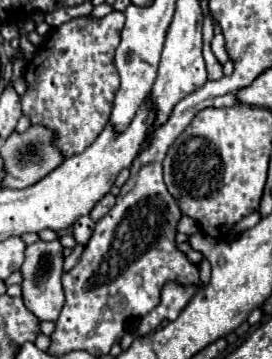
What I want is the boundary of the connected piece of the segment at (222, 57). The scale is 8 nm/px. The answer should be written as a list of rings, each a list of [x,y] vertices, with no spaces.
[[[213,21],[214,37],[211,43],[211,49],[221,65],[224,65],[228,60],[228,53],[225,49],[225,40],[221,33],[221,29],[215,21]]]

